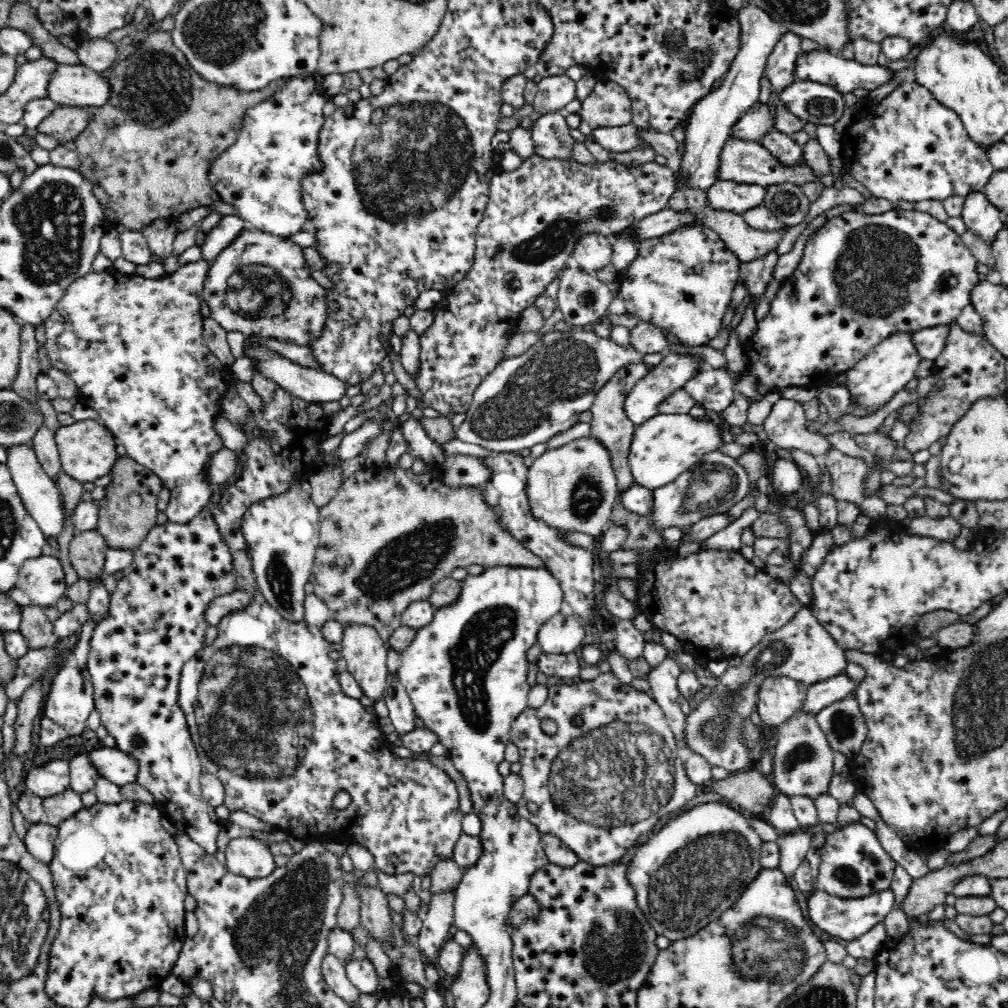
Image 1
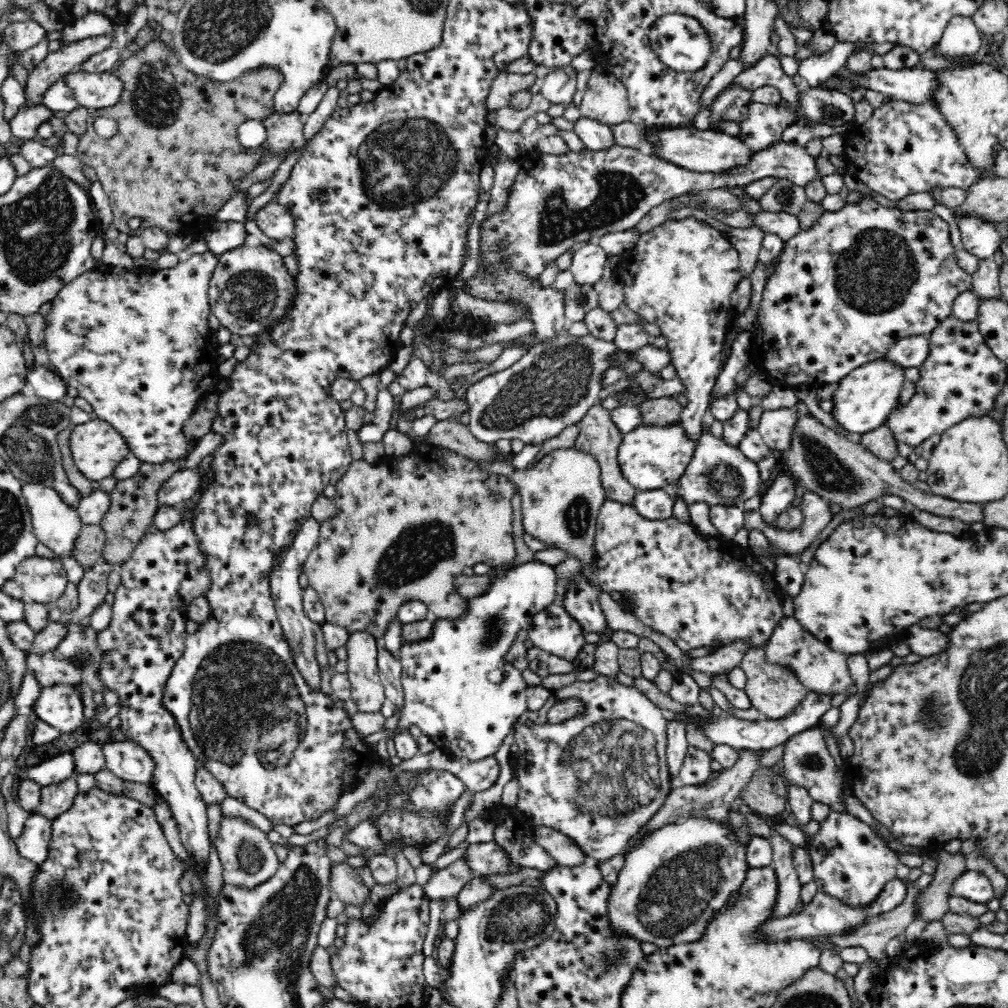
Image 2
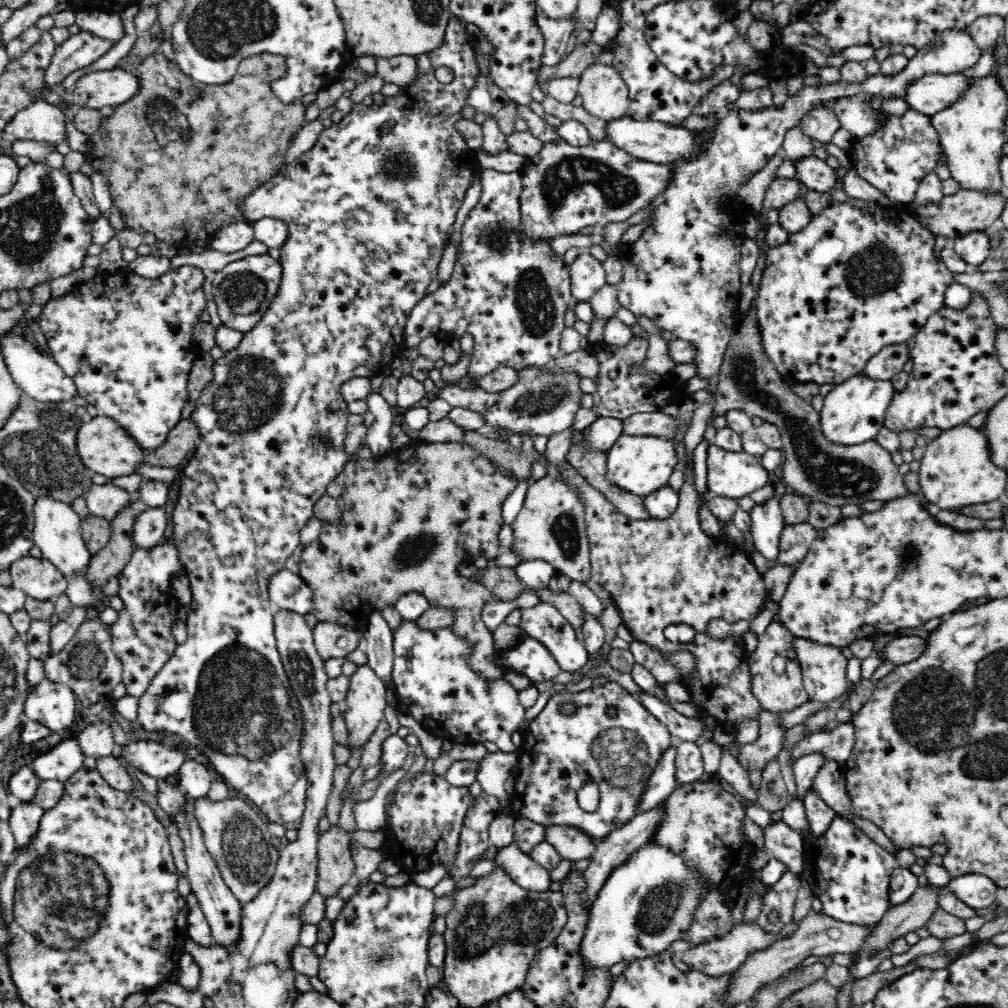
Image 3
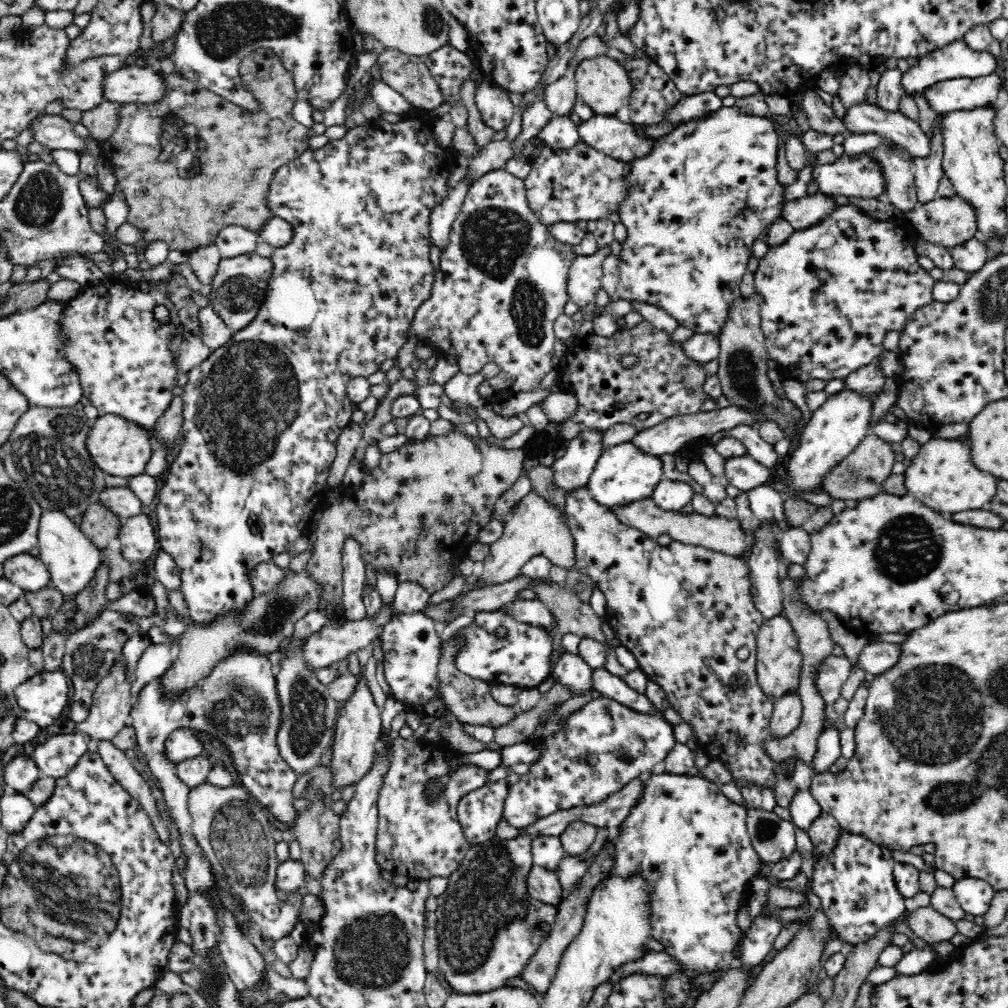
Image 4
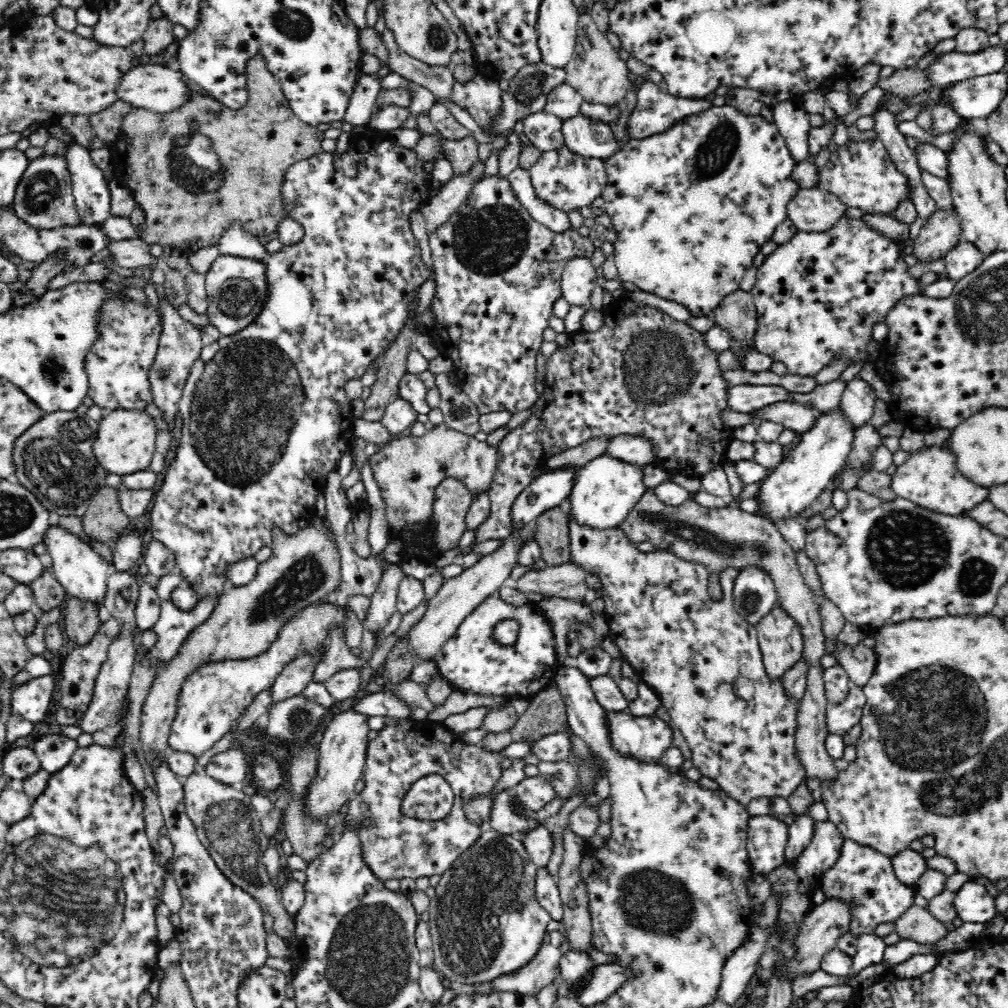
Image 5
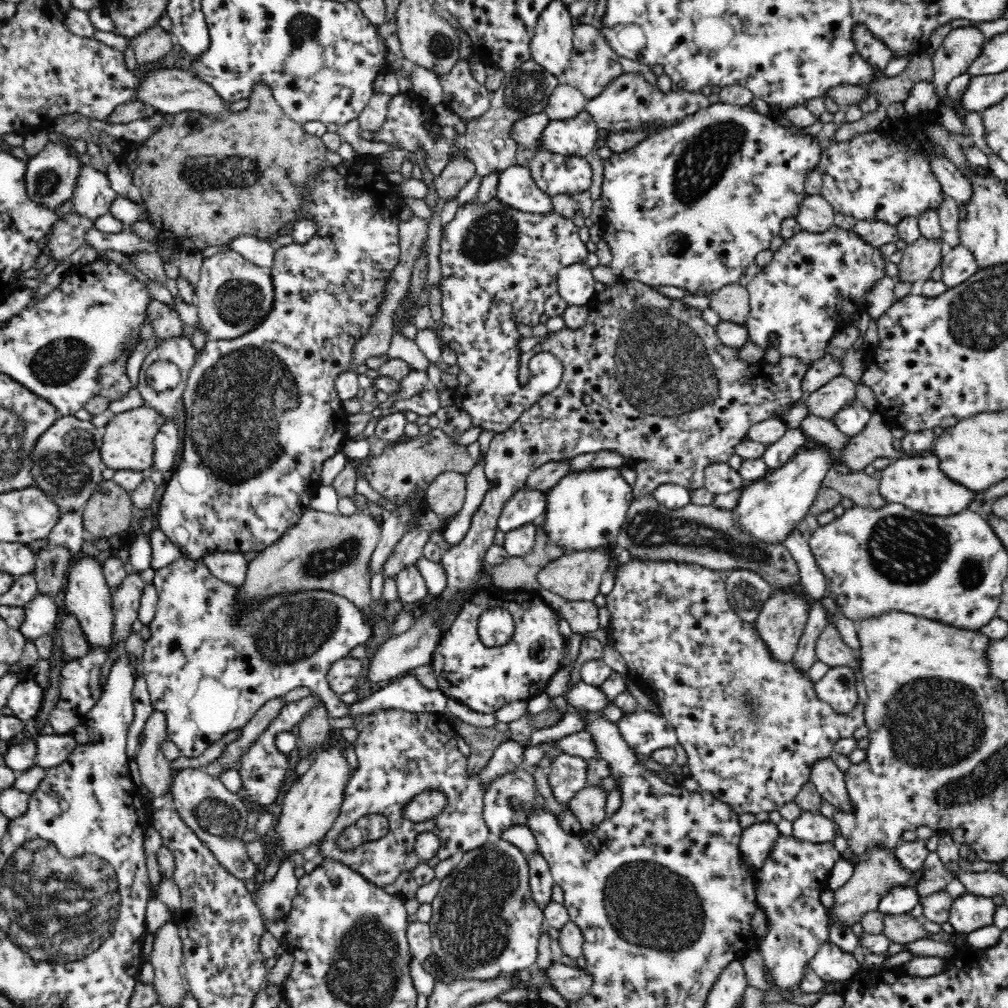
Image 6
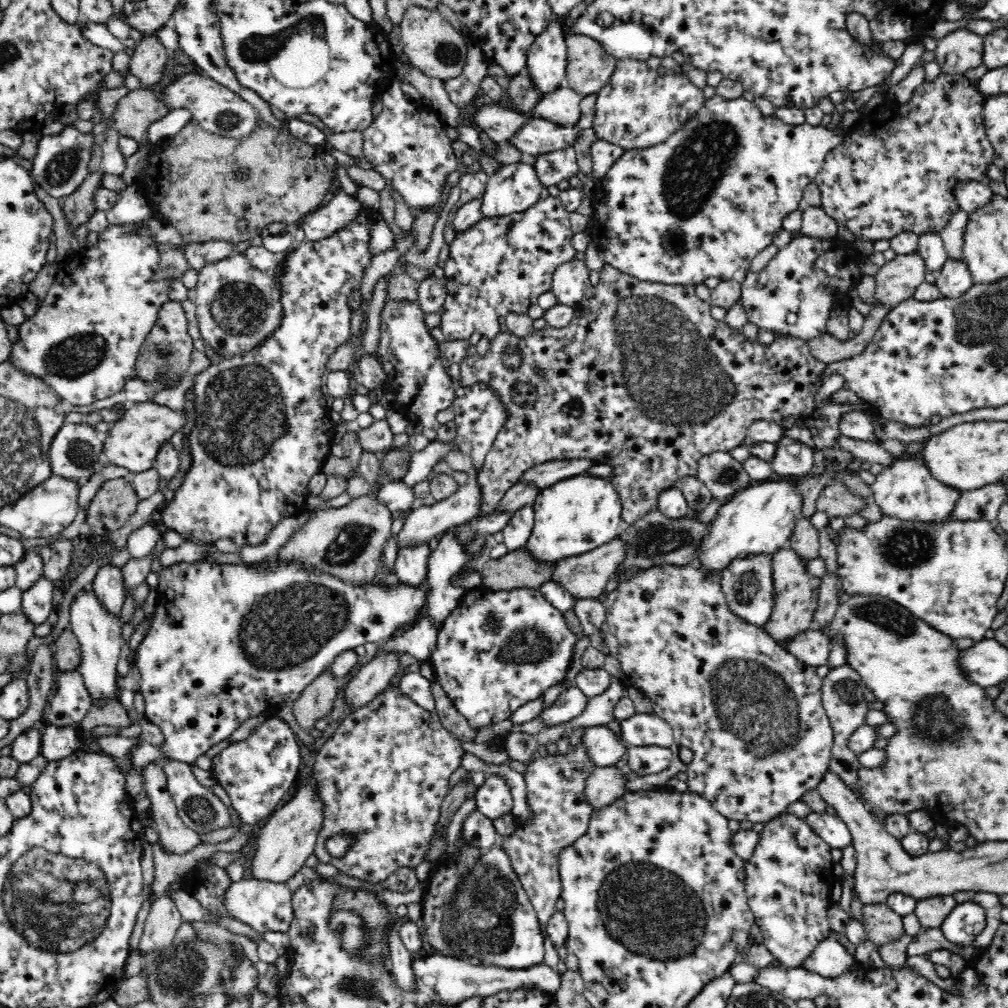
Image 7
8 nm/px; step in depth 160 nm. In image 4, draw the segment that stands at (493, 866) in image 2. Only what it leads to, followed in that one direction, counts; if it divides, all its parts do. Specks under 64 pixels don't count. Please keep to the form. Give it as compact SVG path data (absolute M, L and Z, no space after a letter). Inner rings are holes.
M533 865L527 876L529 895L543 903L556 907L564 900L564 889L561 887L556 871Z

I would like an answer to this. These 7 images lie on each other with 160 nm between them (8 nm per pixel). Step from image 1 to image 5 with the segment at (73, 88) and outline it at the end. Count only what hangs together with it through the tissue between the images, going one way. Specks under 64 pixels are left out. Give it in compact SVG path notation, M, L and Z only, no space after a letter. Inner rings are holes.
M160 60L145 65L132 67L120 81L117 95L120 100L129 102L136 108L146 109L154 113L171 113L178 110L189 100L192 91L186 83L186 78L179 68L174 70L166 67Z

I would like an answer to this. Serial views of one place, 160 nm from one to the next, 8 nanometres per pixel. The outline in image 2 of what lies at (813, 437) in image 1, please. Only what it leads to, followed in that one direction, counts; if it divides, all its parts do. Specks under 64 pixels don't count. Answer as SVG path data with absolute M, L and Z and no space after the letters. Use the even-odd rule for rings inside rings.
M782 407L762 412L757 426L762 440L778 454L790 446L790 434L794 430L797 408Z

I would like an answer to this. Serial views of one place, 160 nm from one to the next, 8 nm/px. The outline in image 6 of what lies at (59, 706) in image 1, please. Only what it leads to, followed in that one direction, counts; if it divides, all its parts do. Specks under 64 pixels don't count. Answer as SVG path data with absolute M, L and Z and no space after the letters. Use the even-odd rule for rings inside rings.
M27 677L14 686L7 700L6 711L23 722L36 716L42 704L43 690Z

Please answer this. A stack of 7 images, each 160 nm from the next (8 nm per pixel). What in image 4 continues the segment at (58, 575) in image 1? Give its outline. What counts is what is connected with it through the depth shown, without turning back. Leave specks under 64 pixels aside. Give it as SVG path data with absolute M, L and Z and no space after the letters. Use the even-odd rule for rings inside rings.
M30 553L16 554L3 562L4 577L28 592L36 592L50 585L50 571Z

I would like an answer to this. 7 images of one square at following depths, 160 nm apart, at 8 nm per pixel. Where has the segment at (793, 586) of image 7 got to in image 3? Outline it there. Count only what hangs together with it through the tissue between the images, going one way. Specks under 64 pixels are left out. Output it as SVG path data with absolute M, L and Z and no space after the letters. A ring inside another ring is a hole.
M777 618L766 626L764 634L759 635L756 649L748 654L748 664L751 672L752 693L756 699L760 700L762 709L772 713L791 712L802 704L809 702L809 695L803 686L803 673L801 672L801 663L797 659L793 649L794 634L790 632L787 626ZM778 656L784 656L784 673L778 674L774 670L774 662L780 662Z

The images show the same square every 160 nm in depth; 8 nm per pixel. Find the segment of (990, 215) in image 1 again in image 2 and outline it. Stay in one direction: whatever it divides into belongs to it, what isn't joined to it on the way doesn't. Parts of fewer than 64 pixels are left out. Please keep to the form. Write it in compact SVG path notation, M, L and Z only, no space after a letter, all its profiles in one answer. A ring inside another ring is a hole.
M962 218L958 222L964 250L976 256L978 260L993 259L1001 246L1000 234L980 218Z

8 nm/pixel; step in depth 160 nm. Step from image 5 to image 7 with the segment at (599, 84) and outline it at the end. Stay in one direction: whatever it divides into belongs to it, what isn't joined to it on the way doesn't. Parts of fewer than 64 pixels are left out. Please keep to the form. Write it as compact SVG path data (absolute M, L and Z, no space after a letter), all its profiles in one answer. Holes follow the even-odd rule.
M566 34L567 73L565 85L581 95L597 94L610 80L616 57L610 56L593 38Z

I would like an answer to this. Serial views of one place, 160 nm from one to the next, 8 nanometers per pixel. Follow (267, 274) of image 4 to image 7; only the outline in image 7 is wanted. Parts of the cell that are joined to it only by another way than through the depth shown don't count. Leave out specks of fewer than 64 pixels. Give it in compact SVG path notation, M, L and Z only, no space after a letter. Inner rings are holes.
M235 254L218 262L208 264L208 267L198 271L198 283L192 290L192 300L196 304L196 321L202 339L220 358L240 357L247 352L260 348L276 332L283 317L283 306L280 302L281 291L276 283L250 265L249 259L244 254Z

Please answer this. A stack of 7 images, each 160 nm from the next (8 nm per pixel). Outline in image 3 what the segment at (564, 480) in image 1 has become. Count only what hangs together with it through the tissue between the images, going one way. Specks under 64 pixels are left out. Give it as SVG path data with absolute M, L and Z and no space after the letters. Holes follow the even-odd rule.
M579 408L574 413L572 424L566 430L560 430L560 432L554 432L548 436L544 451L549 462L547 464L548 476L536 479L536 482L530 485L521 511L510 524L512 542L510 542L509 549L519 556L519 562L545 560L560 573L582 583L591 578L588 537L584 531L584 505L580 503L580 499L576 497L572 488L561 480L558 466L562 462L566 462L572 432L574 430L583 431L596 419L592 408Z

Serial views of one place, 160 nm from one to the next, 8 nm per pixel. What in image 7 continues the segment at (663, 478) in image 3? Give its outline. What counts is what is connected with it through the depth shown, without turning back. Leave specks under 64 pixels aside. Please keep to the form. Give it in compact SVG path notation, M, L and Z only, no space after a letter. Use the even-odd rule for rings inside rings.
M577 475L573 478L560 480L548 488L536 494L533 502L534 524L532 532L524 544L524 551L530 553L540 563L550 563L552 568L561 560L583 555L585 552L593 551L595 548L606 544L618 537L618 526L620 526L620 514L622 503L616 487L608 478L596 476Z

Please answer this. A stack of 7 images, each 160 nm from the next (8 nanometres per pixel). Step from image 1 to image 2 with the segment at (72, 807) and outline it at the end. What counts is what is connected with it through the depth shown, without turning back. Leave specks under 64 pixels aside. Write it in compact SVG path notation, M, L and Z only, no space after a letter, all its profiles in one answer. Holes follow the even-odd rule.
M72 776L56 784L48 784L41 787L41 798L38 813L52 821L60 814L69 810L74 802L74 796L78 794L76 778Z

